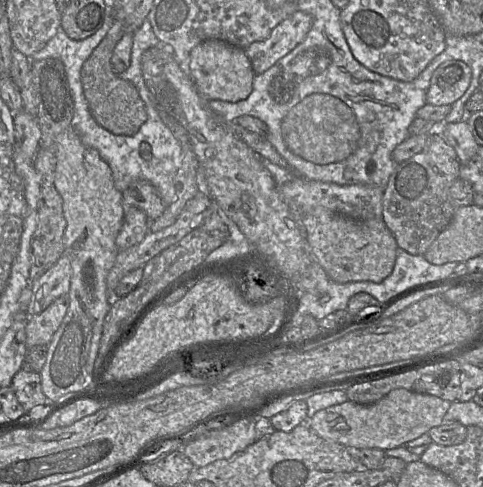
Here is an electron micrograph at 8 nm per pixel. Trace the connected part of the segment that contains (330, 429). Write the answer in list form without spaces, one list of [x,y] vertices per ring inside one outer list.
[[[397,388],[391,390],[386,396],[370,405],[362,405],[348,400],[344,403],[327,407],[318,411],[306,423],[321,438],[342,444],[351,450],[370,448],[386,451],[400,447],[404,443],[427,433],[431,428],[442,425],[444,415],[447,413],[450,404],[451,402],[433,395]]]

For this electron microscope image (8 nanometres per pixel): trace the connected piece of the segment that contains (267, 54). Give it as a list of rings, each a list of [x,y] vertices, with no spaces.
[[[297,10],[280,22],[268,38],[250,44],[246,49],[255,75],[262,74],[300,44],[310,31],[313,18]]]

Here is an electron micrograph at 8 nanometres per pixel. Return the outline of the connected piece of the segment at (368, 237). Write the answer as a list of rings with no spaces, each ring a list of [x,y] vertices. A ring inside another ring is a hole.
[[[315,208],[302,218],[302,228],[312,256],[334,282],[378,283],[393,271],[398,245],[382,218],[360,221]]]

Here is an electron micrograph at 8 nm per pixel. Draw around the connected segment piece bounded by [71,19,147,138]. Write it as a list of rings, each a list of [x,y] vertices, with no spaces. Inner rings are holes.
[[[114,19],[113,25],[103,38],[100,44],[93,50],[90,57],[85,61],[81,70],[81,79],[84,93],[81,90],[81,97],[73,97],[74,116],[71,127],[74,129],[76,125],[84,125],[85,119],[93,119],[110,131],[109,136],[127,135],[131,136],[140,129],[147,120],[146,104],[141,99],[136,87],[132,82],[124,79],[122,73],[116,72],[111,65],[111,56],[115,45],[124,35],[124,27],[118,19]]]

